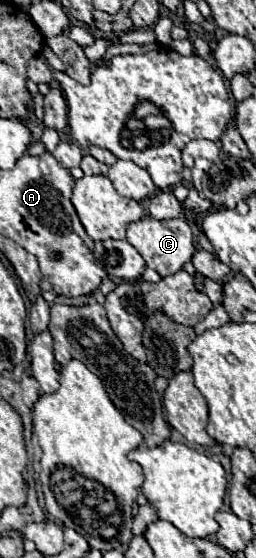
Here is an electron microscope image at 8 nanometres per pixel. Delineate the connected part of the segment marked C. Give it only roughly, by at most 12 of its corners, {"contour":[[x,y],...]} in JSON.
{"contour":[[144,216],[126,240],[160,276],[182,270],[196,246],[184,218]]}

